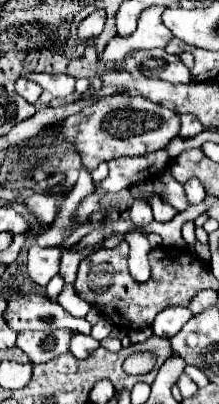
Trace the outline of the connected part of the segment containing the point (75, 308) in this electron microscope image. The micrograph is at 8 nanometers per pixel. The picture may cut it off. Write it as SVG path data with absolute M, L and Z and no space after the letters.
M65 285L65 287L63 287L61 297L59 297L59 303L61 303L71 315L77 315L77 317L85 317L87 311L91 309L89 303L83 301L83 299L75 293L73 285Z

